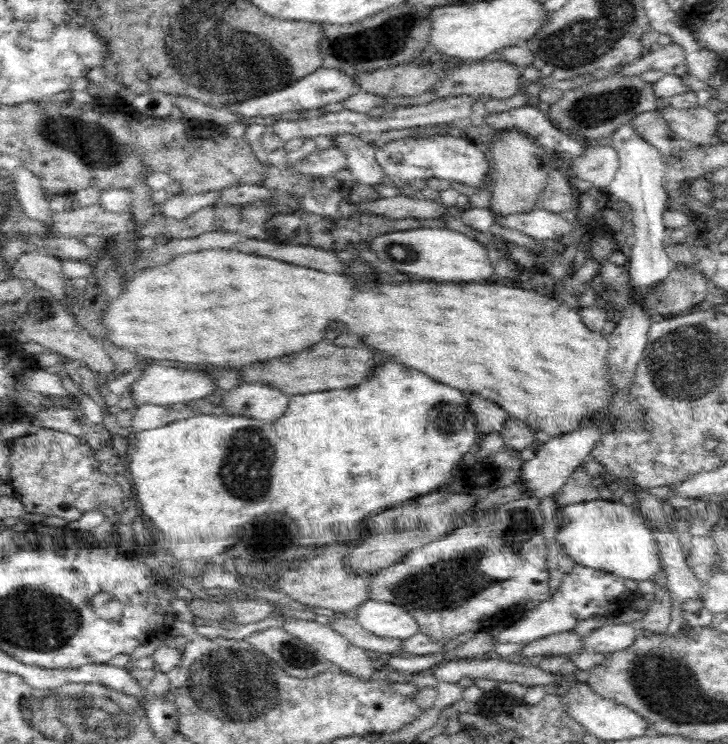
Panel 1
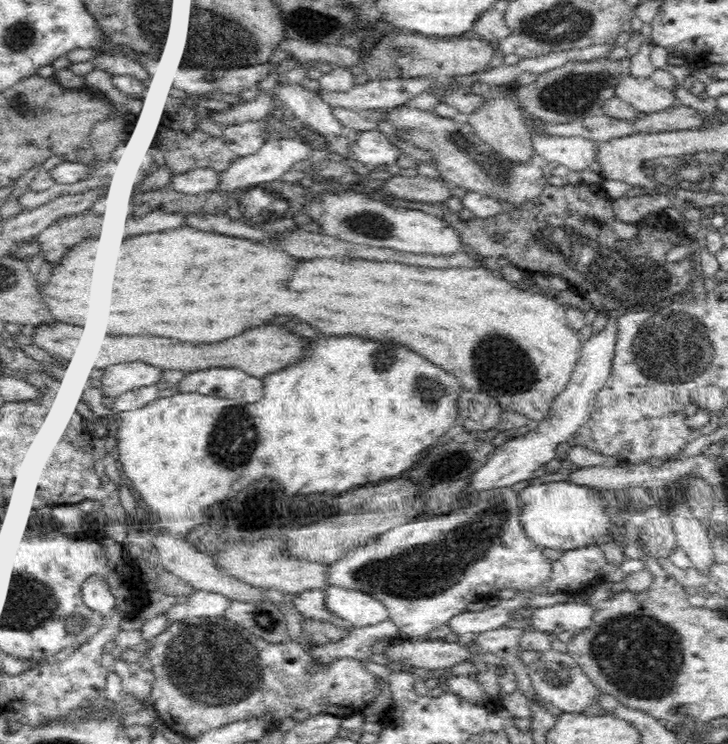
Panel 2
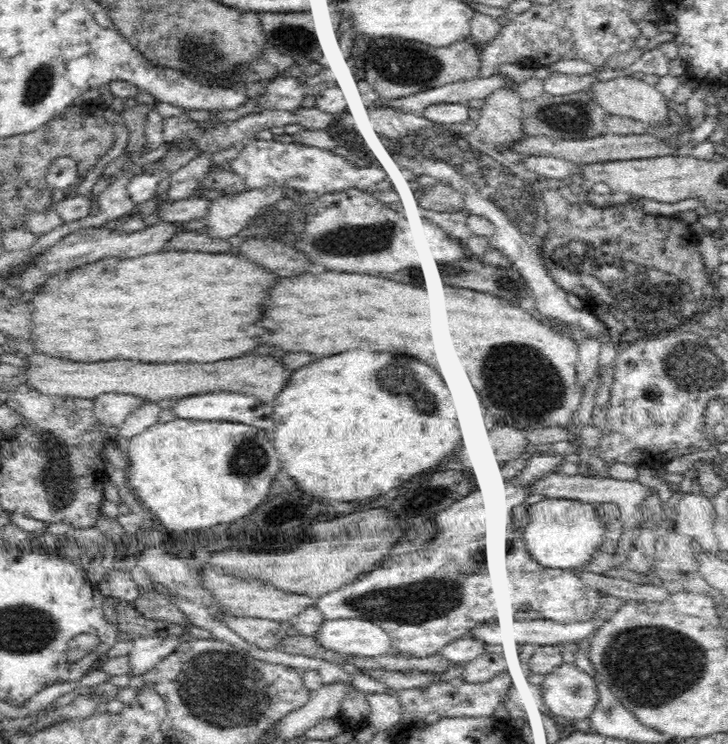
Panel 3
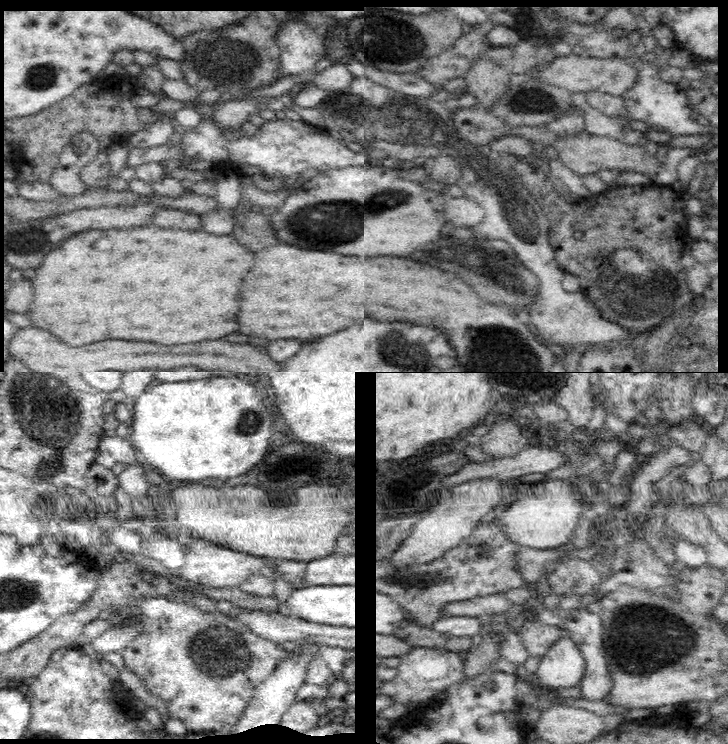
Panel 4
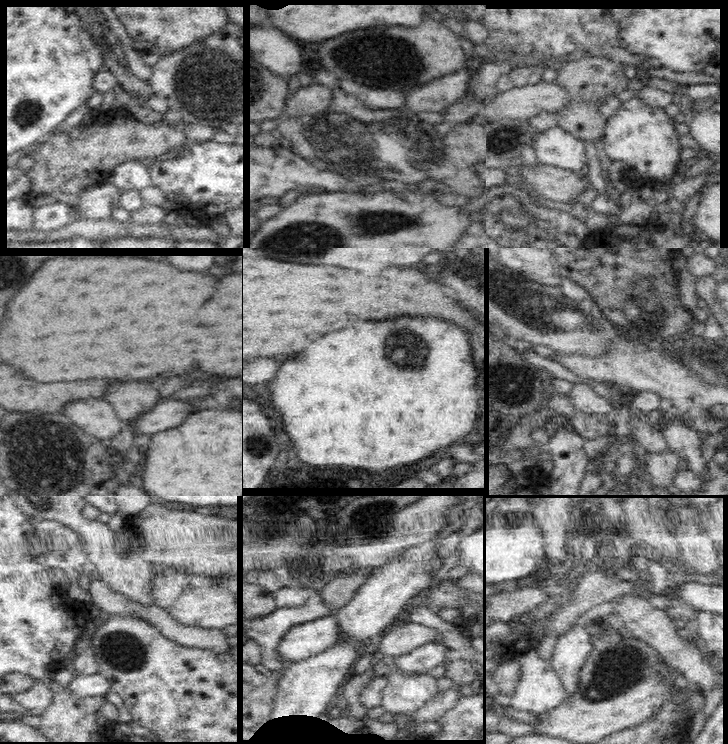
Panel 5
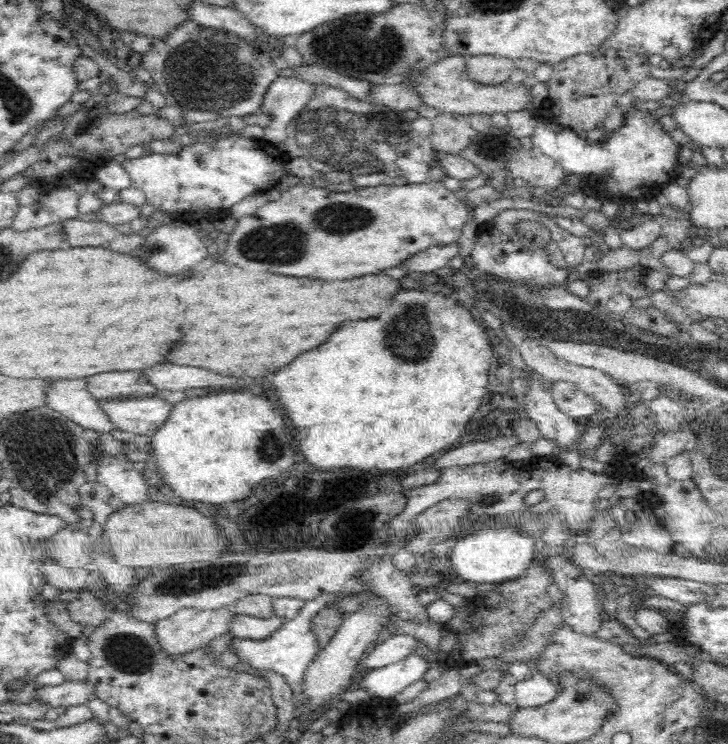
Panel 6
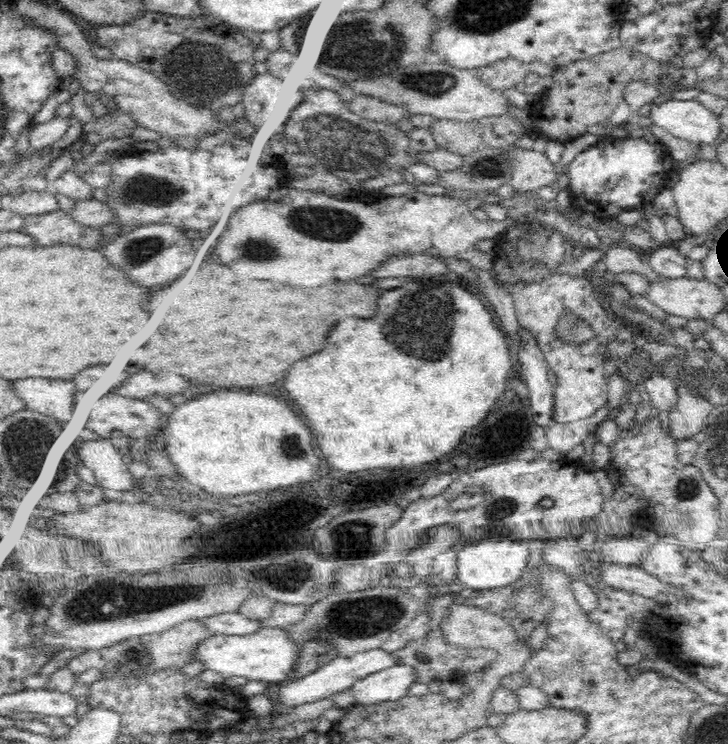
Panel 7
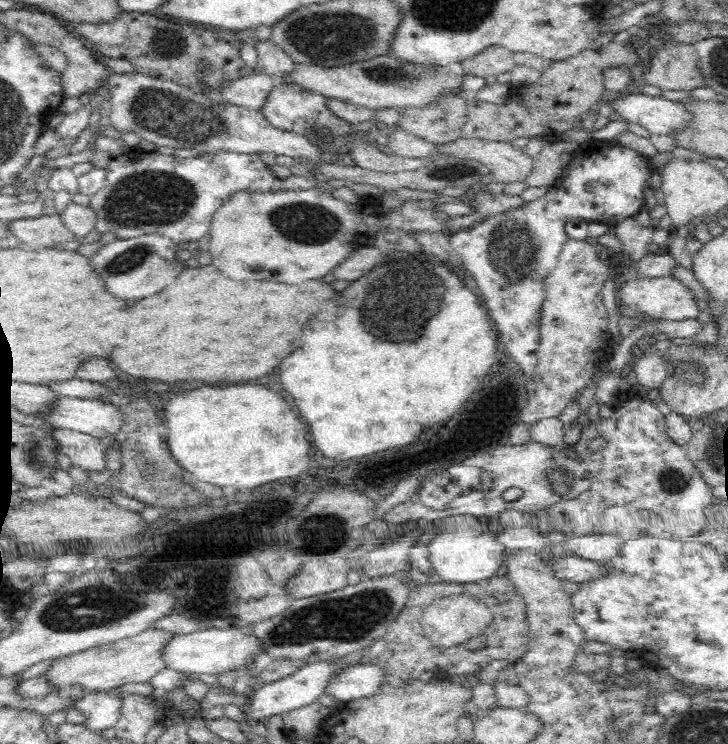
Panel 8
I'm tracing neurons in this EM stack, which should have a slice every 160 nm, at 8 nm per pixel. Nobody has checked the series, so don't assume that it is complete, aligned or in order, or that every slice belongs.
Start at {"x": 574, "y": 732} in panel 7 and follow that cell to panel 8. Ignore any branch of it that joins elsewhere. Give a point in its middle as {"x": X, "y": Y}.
{"x": 508, "y": 730}

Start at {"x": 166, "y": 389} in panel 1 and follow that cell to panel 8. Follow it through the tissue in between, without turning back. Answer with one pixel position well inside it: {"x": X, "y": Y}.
{"x": 29, "y": 399}

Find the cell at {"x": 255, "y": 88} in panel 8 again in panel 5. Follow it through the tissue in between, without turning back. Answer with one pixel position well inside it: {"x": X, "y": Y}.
{"x": 309, "y": 100}

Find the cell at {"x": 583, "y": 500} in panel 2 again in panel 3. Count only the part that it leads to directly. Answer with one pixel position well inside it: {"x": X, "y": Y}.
{"x": 562, "y": 534}

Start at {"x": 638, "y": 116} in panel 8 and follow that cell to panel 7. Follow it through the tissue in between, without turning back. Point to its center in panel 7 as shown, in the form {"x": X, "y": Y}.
{"x": 688, "y": 120}

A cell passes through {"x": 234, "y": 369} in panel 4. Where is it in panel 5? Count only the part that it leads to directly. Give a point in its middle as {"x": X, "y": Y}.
{"x": 3, "y": 387}

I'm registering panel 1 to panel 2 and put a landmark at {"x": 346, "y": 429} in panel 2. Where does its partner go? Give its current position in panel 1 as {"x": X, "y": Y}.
{"x": 363, "y": 450}

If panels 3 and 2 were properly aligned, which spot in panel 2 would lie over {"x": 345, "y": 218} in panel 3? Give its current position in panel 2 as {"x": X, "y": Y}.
{"x": 333, "y": 197}

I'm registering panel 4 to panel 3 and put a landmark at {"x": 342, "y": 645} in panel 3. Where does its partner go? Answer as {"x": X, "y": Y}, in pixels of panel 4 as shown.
{"x": 340, "y": 608}

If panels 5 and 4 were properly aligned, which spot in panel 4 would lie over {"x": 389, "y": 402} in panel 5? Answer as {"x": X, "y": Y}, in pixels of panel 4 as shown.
{"x": 406, "y": 382}

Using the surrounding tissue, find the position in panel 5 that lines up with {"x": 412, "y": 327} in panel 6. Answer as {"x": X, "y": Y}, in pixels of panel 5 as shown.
{"x": 410, "y": 319}

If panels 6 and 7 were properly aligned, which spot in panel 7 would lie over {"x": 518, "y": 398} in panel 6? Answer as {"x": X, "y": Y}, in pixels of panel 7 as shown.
{"x": 531, "y": 405}

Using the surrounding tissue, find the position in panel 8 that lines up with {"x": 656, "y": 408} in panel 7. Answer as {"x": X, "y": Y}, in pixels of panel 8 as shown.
{"x": 652, "y": 406}

